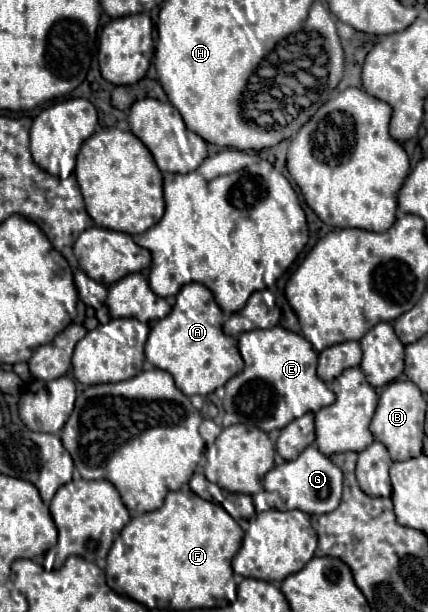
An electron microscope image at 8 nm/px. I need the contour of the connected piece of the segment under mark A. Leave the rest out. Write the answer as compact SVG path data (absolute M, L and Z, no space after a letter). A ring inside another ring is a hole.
M187 283L177 293L173 311L165 319L155 321L155 325L151 327L147 343L145 343L145 357L155 367L171 373L171 377L175 379L175 385L187 397L191 397L191 395L205 397L205 395L213 393L217 387L223 387L233 375L237 375L243 369L243 359L239 355L237 341L233 337L221 333L221 323L223 323L223 313L219 309L219 305L215 303L211 291L207 291L207 287L203 287L201 283Z

